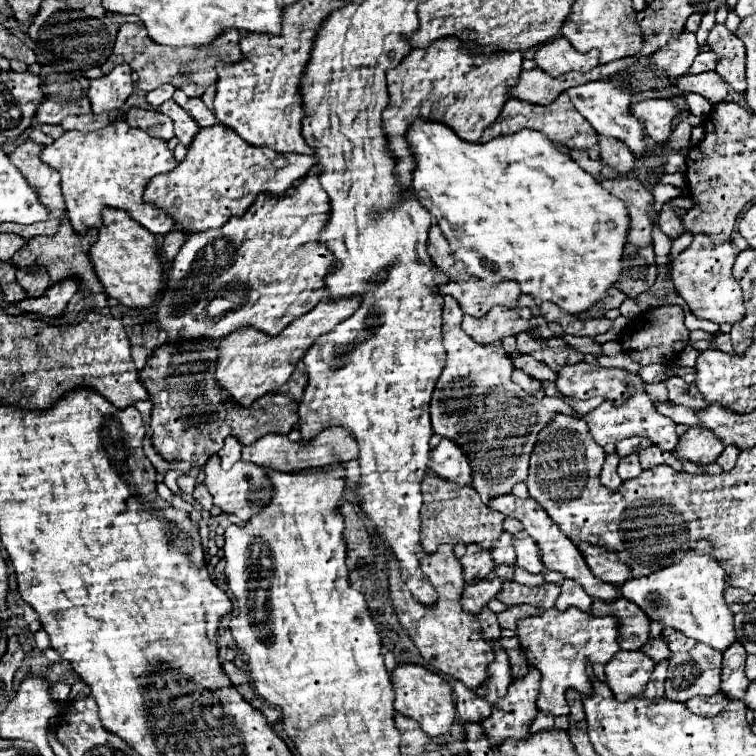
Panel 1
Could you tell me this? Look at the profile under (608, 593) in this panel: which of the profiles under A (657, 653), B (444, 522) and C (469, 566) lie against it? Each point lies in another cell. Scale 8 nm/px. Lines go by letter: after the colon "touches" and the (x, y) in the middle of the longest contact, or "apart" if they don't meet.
A: apart
B: touches (495, 510)
C: apart

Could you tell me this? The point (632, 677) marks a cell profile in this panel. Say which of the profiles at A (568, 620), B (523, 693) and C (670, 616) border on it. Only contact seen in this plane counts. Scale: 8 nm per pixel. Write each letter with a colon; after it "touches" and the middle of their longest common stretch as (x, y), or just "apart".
A: touches (607, 663)
B: apart
C: apart

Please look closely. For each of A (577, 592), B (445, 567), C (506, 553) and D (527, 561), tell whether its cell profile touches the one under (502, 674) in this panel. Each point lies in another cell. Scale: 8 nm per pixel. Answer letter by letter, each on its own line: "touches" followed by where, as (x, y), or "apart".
A: apart
B: touches (488, 664)
C: apart
D: apart

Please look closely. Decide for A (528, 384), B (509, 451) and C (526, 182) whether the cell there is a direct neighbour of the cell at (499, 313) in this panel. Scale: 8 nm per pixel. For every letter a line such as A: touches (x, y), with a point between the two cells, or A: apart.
A: apart
B: touches (471, 337)
C: touches (531, 296)

